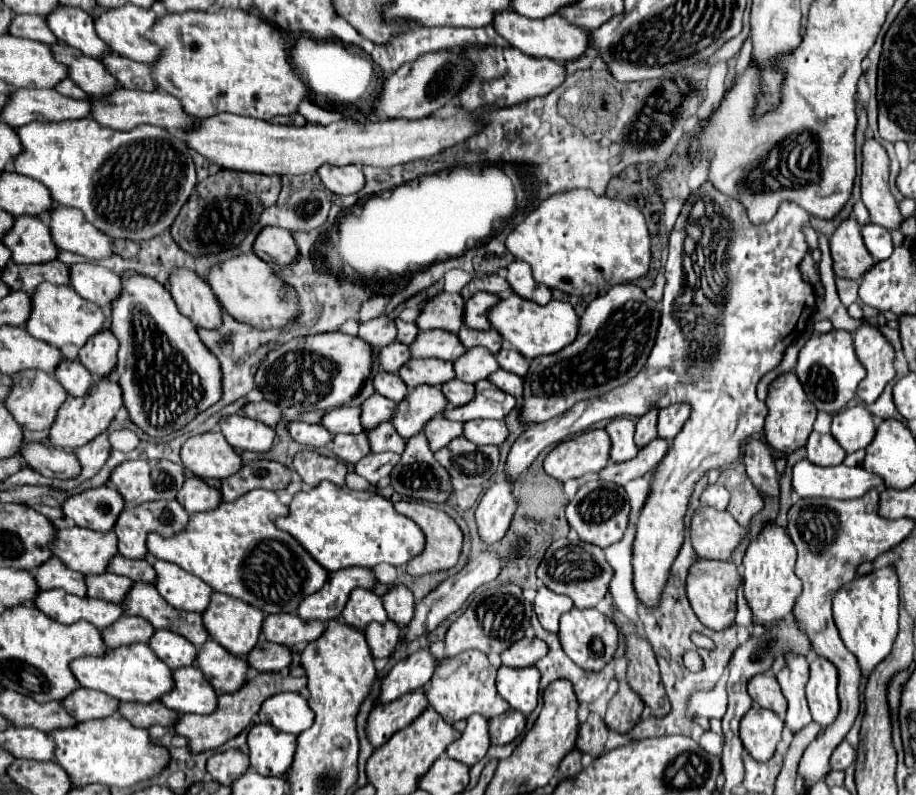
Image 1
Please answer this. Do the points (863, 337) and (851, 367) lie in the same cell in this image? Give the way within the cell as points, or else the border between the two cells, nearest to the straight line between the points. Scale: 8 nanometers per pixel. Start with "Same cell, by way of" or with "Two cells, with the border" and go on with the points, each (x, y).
Two cells, with the border (853, 334), (856, 355), (867, 371), (866, 377), (858, 385), (857, 399)

